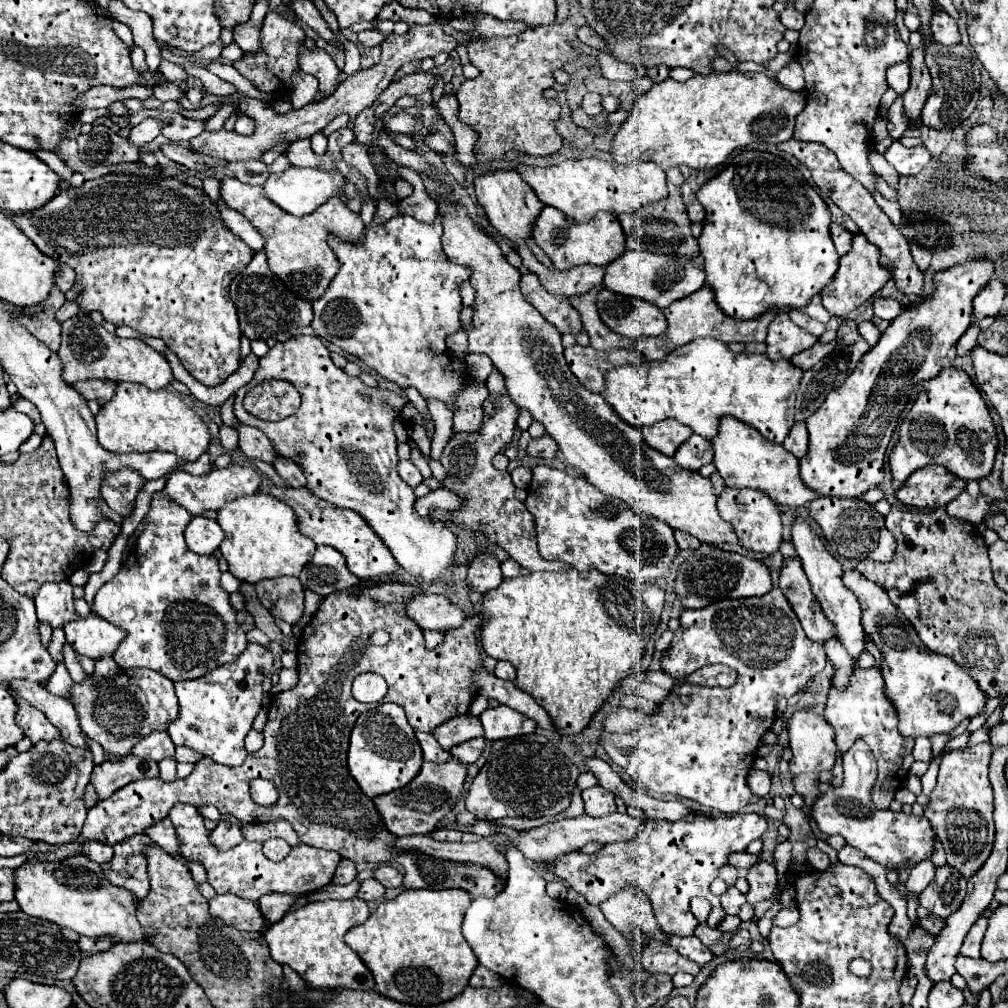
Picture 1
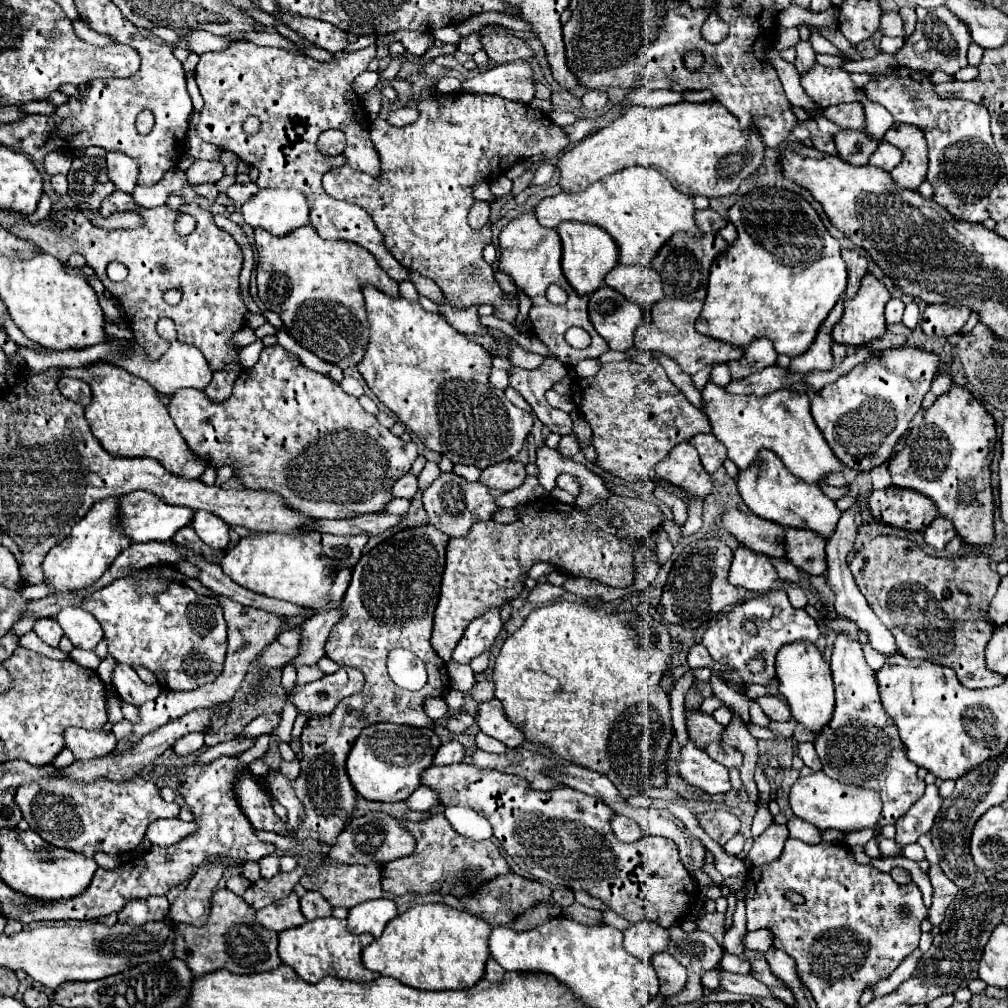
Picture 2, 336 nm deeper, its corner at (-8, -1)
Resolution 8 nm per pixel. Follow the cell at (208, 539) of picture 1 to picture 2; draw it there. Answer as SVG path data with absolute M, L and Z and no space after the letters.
M198 510L194 516L194 522L192 522L192 528L196 530L198 538L206 546L210 546L214 550L224 550L228 546L230 526L224 520L220 520L218 516L214 516L212 512Z

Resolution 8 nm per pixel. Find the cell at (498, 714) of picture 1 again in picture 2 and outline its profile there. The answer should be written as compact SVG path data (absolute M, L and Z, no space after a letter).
M494 698L490 702L482 702L478 706L478 726L484 730L488 736L504 742L508 748L522 746L524 732L520 726L516 726L500 706L500 702Z

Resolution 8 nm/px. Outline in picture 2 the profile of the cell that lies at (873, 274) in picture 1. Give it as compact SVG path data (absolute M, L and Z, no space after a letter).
M868 272L854 298L844 300L844 314L832 336L846 346L860 346L886 332L884 306L890 300L888 288Z

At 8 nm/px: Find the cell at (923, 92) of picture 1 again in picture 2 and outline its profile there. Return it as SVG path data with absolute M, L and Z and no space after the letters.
M894 124L884 140L904 150L904 160L900 168L892 170L892 178L896 184L904 184L904 188L918 188L928 172L928 148L924 140L924 132L912 124Z

